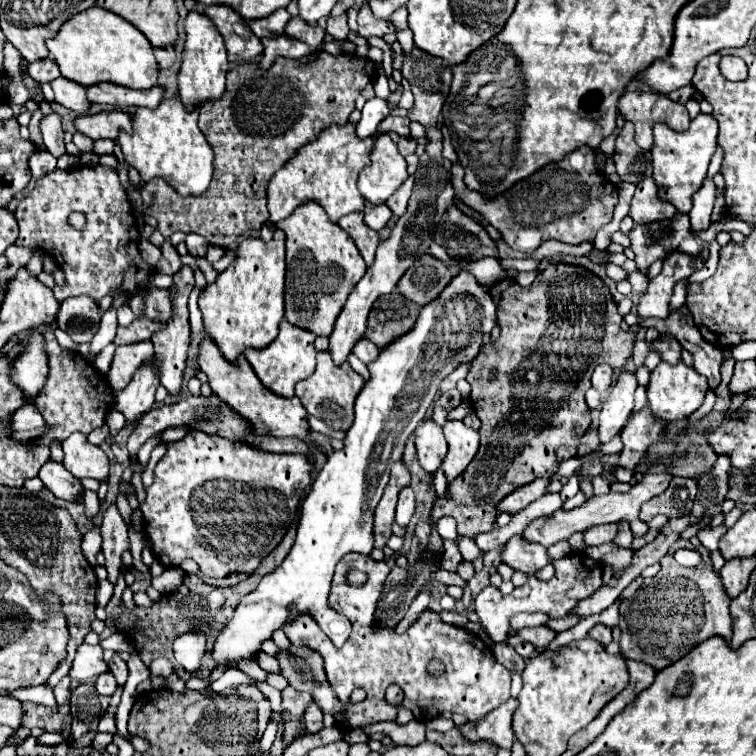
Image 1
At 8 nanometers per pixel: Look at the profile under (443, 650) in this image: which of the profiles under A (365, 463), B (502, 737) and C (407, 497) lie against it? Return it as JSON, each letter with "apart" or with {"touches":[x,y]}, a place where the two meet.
{"A":{"touches":[330,606]},"B":{"touches":[489,711]},"C":"apart"}

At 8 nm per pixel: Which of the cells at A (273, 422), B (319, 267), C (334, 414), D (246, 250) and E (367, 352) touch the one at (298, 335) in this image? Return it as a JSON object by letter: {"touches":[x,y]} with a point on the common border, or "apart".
{"A":{"touches":[261,381]},"B":{"touches":[301,327]},"C":{"touches":[308,375]},"D":{"touches":[268,343]},"E":"apart"}

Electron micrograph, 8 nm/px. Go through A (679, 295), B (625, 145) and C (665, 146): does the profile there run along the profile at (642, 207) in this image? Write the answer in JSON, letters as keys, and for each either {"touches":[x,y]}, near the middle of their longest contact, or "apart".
{"A":"apart","B":{"touches":[642,177]},"C":{"touches":[660,192]}}

